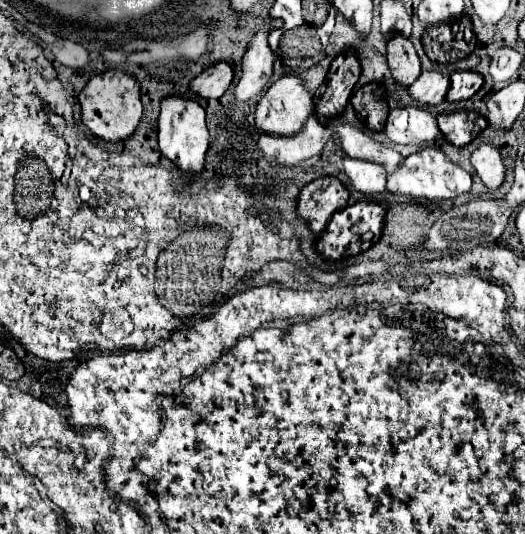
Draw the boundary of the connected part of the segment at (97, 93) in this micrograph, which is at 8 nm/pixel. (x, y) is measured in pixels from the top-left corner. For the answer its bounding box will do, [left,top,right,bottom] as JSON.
[78,70,142,142]

